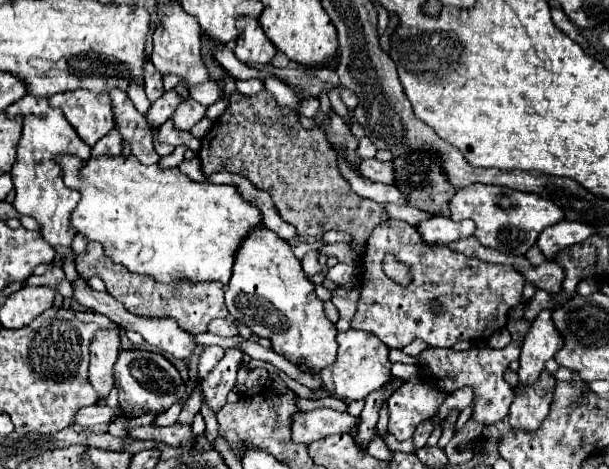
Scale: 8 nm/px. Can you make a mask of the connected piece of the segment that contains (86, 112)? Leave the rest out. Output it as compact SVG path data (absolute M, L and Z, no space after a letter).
M68 90L54 94L50 98L52 108L60 108L66 116L66 120L72 124L76 134L92 148L102 136L106 136L114 128L114 112L112 112L112 100L108 94L92 94L90 90Z

